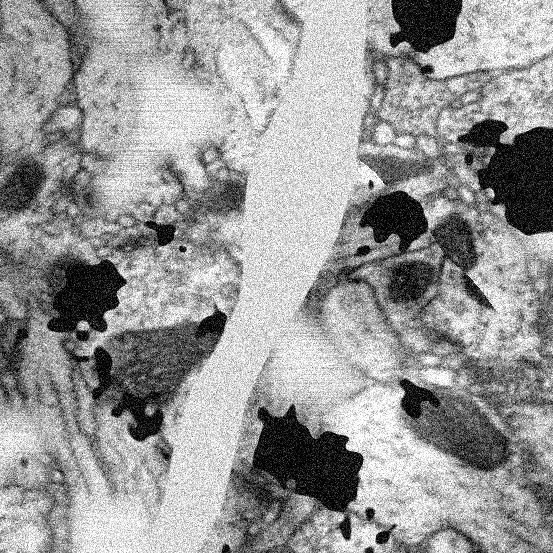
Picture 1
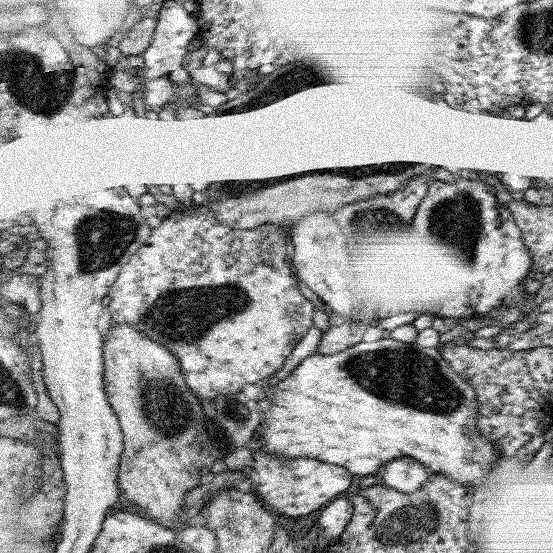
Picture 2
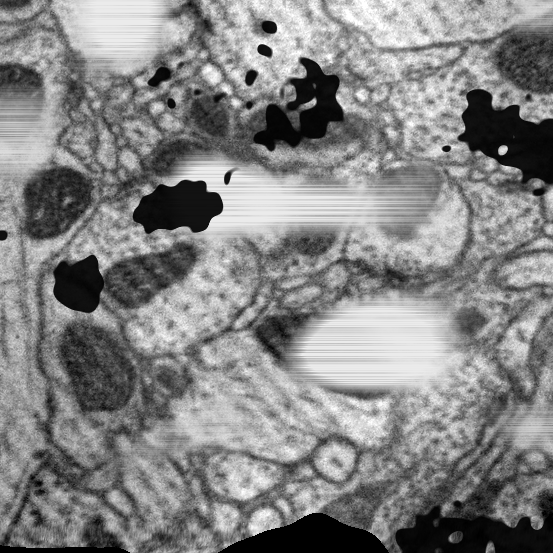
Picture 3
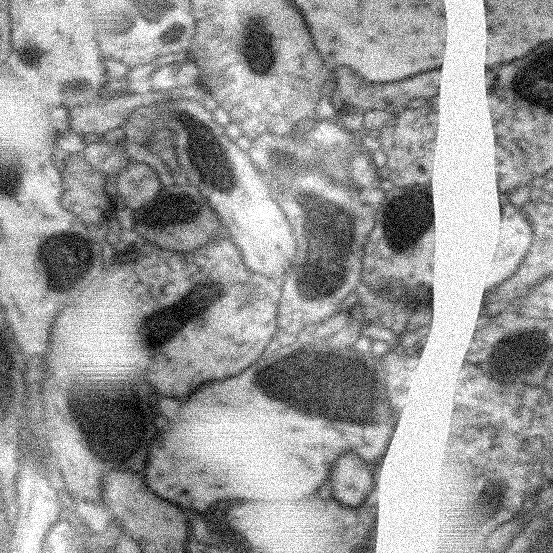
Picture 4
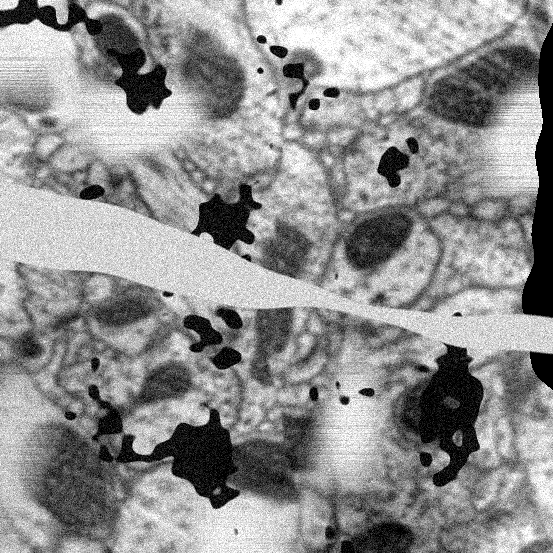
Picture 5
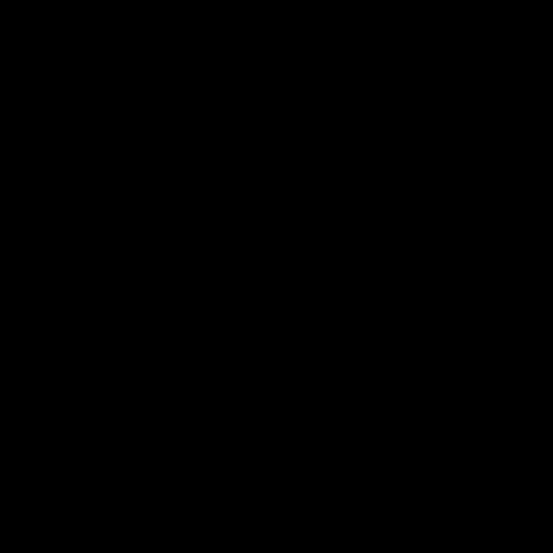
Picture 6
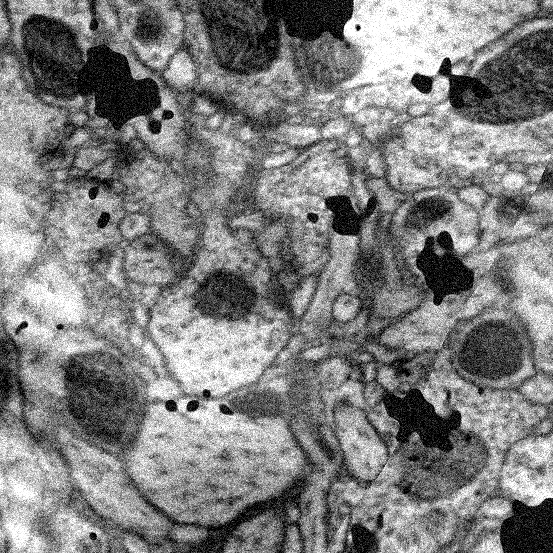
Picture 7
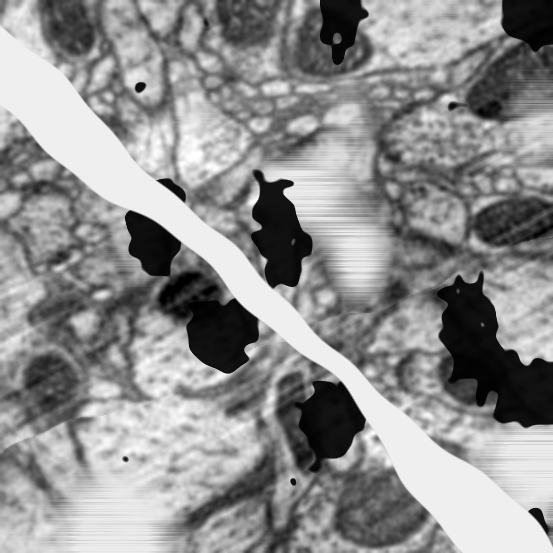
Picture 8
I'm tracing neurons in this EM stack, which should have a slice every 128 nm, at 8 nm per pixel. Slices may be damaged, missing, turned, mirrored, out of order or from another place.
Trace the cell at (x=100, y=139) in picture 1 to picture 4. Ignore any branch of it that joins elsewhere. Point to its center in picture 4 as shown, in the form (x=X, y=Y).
(x=54, y=56)

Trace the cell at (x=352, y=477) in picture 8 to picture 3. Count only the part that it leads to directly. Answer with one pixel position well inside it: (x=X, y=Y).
(x=452, y=392)

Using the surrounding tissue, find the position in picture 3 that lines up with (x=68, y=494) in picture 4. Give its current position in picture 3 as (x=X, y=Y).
(x=51, y=435)

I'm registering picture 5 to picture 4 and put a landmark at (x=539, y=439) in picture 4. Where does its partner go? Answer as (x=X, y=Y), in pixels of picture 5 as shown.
(x=452, y=494)

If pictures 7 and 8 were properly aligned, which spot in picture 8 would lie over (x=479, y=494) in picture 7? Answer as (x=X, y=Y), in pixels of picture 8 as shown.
(x=420, y=549)

